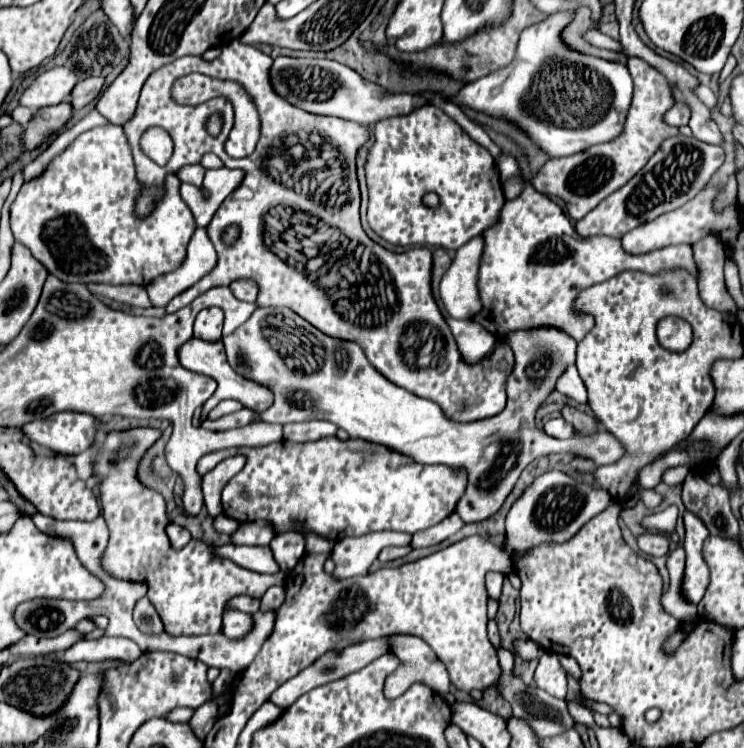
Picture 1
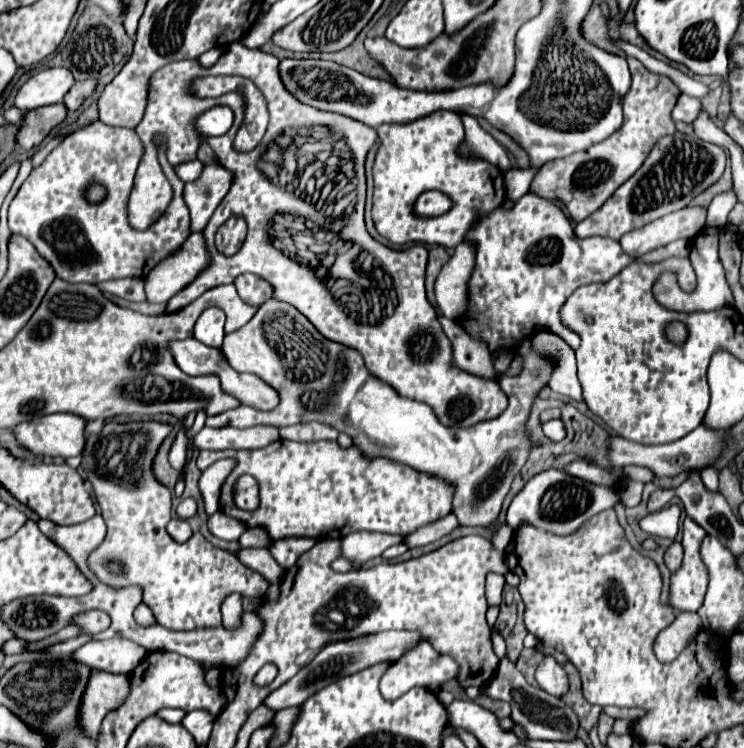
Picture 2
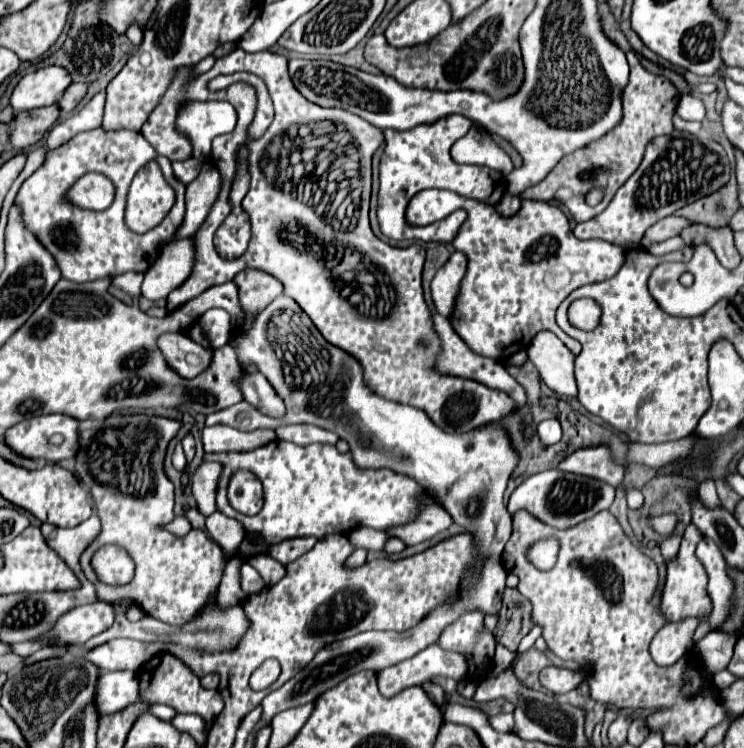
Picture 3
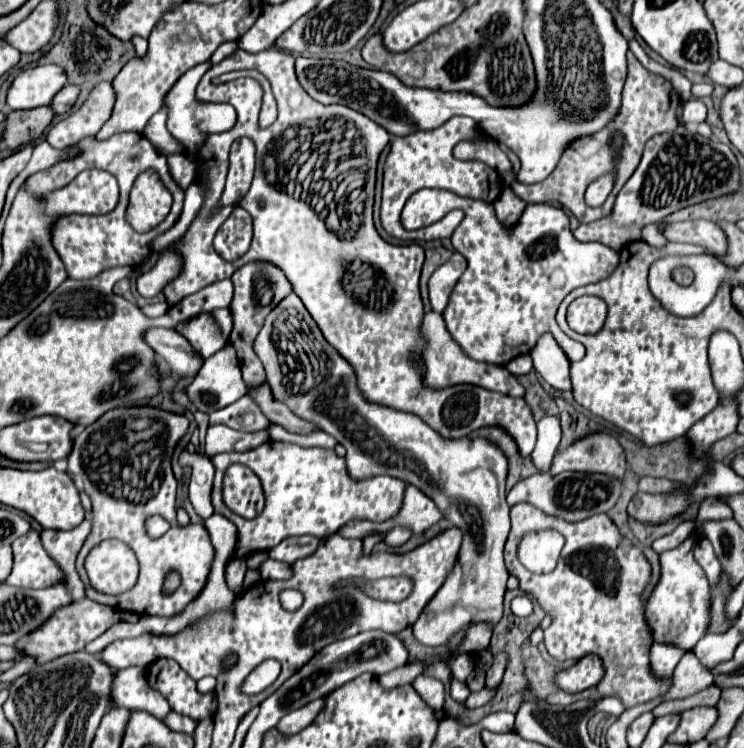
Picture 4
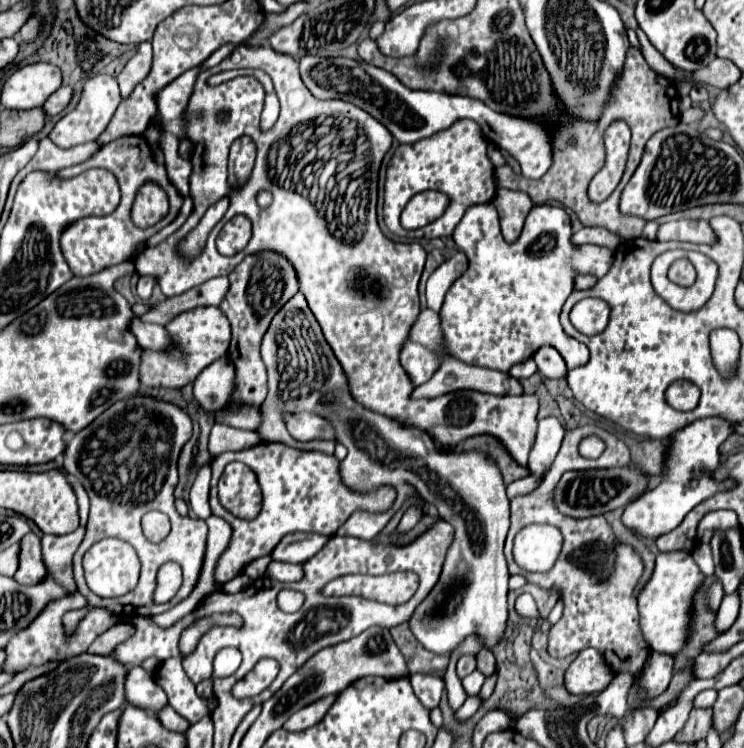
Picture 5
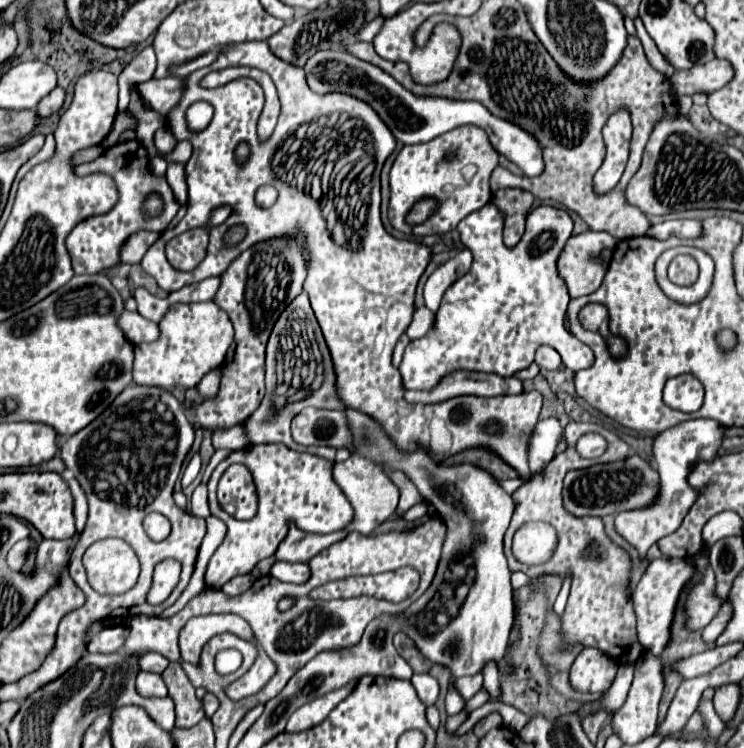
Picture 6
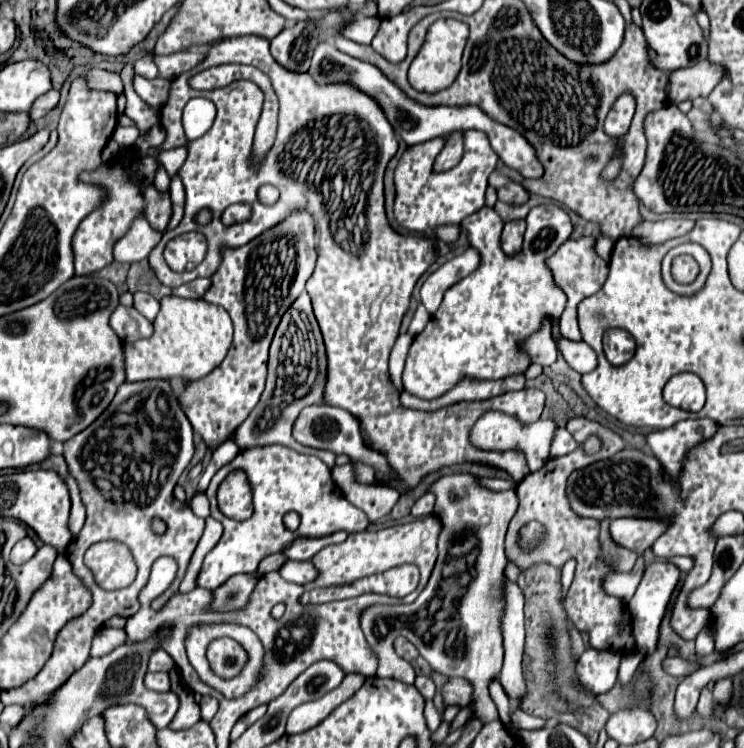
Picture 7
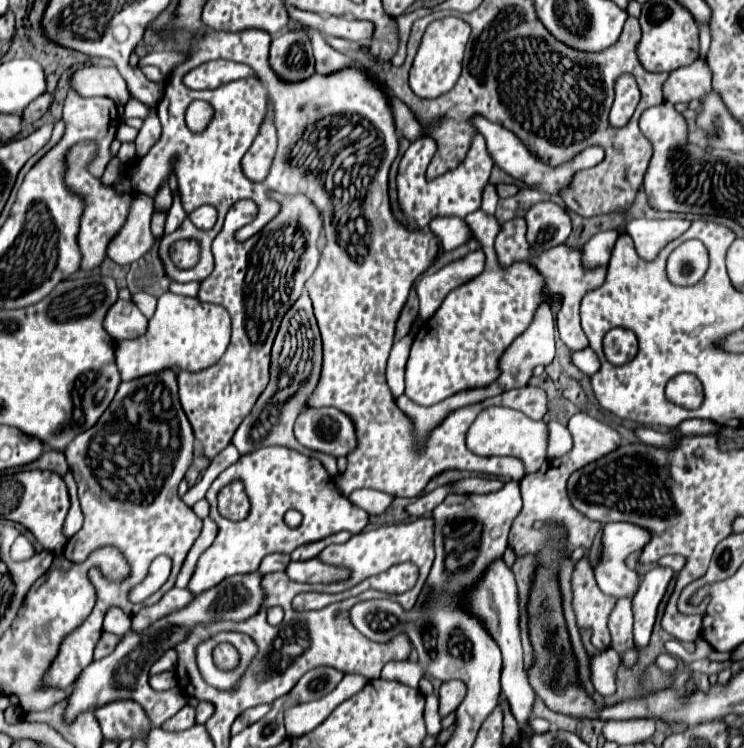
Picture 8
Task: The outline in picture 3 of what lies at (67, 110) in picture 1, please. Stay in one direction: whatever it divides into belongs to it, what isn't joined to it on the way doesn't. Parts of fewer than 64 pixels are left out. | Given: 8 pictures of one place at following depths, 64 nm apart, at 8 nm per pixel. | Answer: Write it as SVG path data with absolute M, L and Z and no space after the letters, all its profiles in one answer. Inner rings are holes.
M56 104L48 108L16 112L10 130L10 144L18 150L34 146L58 122L58 118L60 118L60 108Z

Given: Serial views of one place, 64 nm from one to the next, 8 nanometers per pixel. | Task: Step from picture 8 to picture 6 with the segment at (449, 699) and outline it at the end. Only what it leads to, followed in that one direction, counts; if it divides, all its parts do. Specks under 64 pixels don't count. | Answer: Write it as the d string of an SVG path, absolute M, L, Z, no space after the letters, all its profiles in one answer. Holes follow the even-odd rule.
M466 676L466 678L456 678L454 688L464 700L470 700L480 688L482 688L482 676Z

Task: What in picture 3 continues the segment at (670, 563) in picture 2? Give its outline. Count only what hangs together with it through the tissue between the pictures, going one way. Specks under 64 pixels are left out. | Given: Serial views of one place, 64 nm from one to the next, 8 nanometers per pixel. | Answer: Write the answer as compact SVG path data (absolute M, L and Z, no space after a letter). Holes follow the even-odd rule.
M674 534L674 536L668 536L668 538L664 538L664 540L660 542L660 552L662 552L662 556L664 556L664 558L668 558L668 556L674 556L674 554L678 552L680 540L682 540L682 536L680 536L680 534Z

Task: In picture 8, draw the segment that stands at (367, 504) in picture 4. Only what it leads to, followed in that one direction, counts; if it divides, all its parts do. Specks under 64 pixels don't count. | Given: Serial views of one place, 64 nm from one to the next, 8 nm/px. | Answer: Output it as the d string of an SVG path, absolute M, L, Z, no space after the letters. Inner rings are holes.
M268 446L256 452L250 452L248 456L240 456L236 464L226 468L212 482L210 490L206 492L206 500L210 504L208 516L216 522L218 534L212 546L204 550L202 556L198 558L196 570L188 582L188 590L192 594L204 592L220 584L224 578L232 574L256 572L266 554L272 554L272 552L290 554L292 550L296 550L302 544L322 540L340 530L358 534L368 524L366 512L354 506L346 496L340 496L338 488L332 486L332 476L326 472L326 468L316 458L304 456L296 450L288 450L282 446ZM234 480L240 480L244 486L248 486L246 494L250 494L250 504L252 504L248 518L242 522L224 520L216 510L218 492ZM290 508L298 510L304 516L298 528L290 528L284 522L284 514Z

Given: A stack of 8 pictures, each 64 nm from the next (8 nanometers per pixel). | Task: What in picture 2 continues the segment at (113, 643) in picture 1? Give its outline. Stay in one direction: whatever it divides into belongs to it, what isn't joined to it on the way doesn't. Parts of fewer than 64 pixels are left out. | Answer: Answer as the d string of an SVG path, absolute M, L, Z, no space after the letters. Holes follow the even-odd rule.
M126 638L88 642L72 654L72 660L88 664L92 670L132 672L146 656L146 648Z

